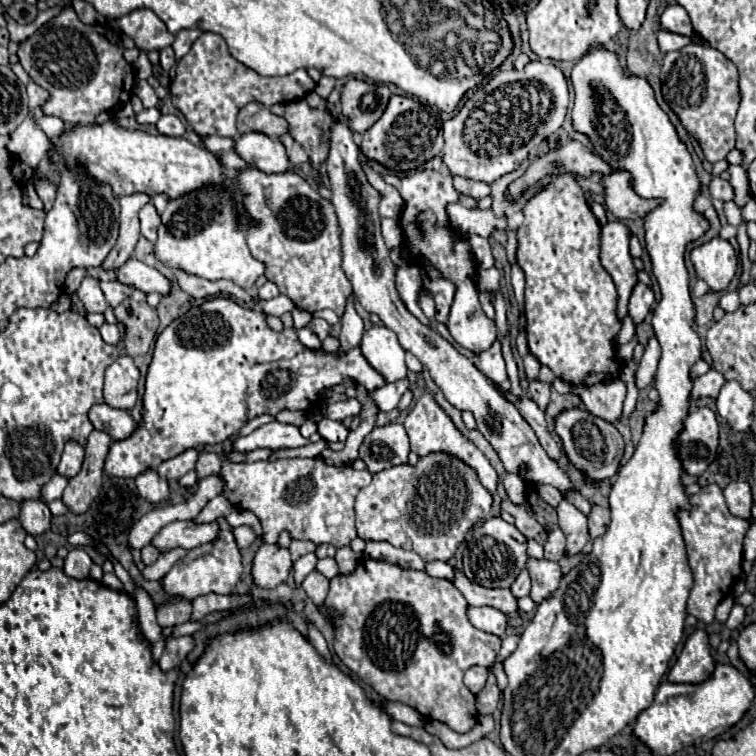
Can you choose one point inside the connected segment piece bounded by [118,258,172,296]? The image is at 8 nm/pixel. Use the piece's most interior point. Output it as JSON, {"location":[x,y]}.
{"location":[134,273]}

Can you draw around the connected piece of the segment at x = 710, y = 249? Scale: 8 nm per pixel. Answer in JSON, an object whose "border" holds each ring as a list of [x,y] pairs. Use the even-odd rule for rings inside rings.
{"border":[[[712,238],[690,252],[696,276],[704,280],[712,292],[726,290],[736,274],[738,258],[728,240]]]}

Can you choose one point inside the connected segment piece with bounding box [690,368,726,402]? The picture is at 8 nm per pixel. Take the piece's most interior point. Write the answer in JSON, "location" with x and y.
{"location":[709,385]}

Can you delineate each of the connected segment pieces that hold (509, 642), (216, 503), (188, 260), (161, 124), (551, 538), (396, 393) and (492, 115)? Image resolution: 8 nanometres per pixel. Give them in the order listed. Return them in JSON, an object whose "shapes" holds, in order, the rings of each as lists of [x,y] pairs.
{"shapes":[[[[508,636],[508,638],[504,638],[504,640],[502,640],[502,648],[500,648],[494,664],[496,664],[496,662],[504,662],[504,660],[516,650],[516,644],[518,644],[518,636]]],[[[216,496],[216,498],[212,498],[204,508],[202,508],[202,512],[194,518],[194,522],[196,524],[206,524],[206,522],[214,522],[216,518],[220,518],[220,516],[228,516],[230,512],[232,512],[232,504],[224,498],[224,496]]],[[[206,188],[168,202],[158,228],[158,240],[154,242],[154,254],[172,270],[180,268],[206,280],[226,278],[244,290],[250,290],[256,278],[264,274],[264,264],[254,260],[246,246],[246,234],[236,220],[230,194],[218,188]]],[[[162,116],[158,122],[156,122],[156,128],[160,134],[166,134],[166,136],[184,136],[186,132],[186,126],[182,124],[182,120],[178,116]]],[[[554,530],[548,534],[548,542],[544,544],[544,558],[558,562],[560,558],[564,558],[564,548],[566,548],[566,538],[560,530]]],[[[404,378],[404,380],[398,380],[394,384],[384,384],[382,388],[376,388],[374,392],[370,392],[370,398],[378,404],[378,408],[382,412],[390,412],[398,406],[402,394],[410,388],[410,380]]],[[[530,62],[522,72],[496,70],[486,86],[476,90],[462,110],[444,122],[446,144],[442,160],[452,176],[492,184],[500,176],[516,170],[532,150],[548,140],[562,126],[566,110],[566,76],[554,64]]]]}

